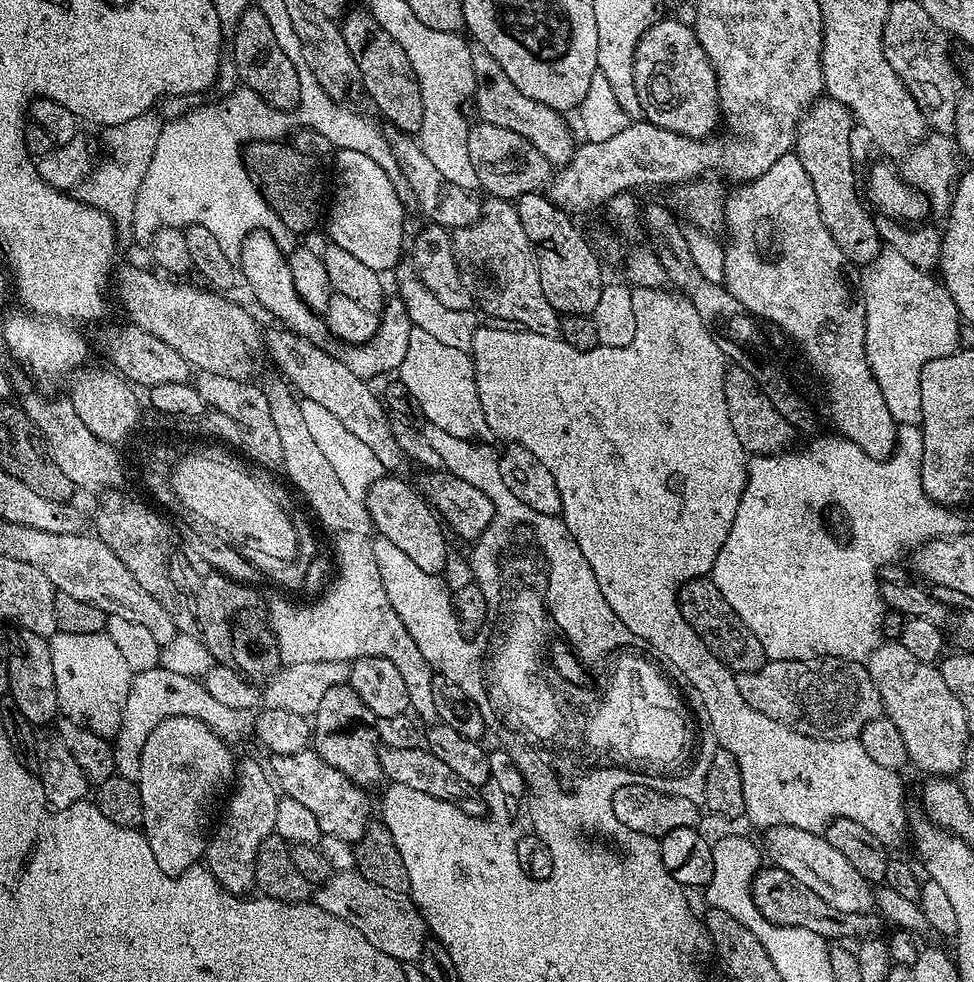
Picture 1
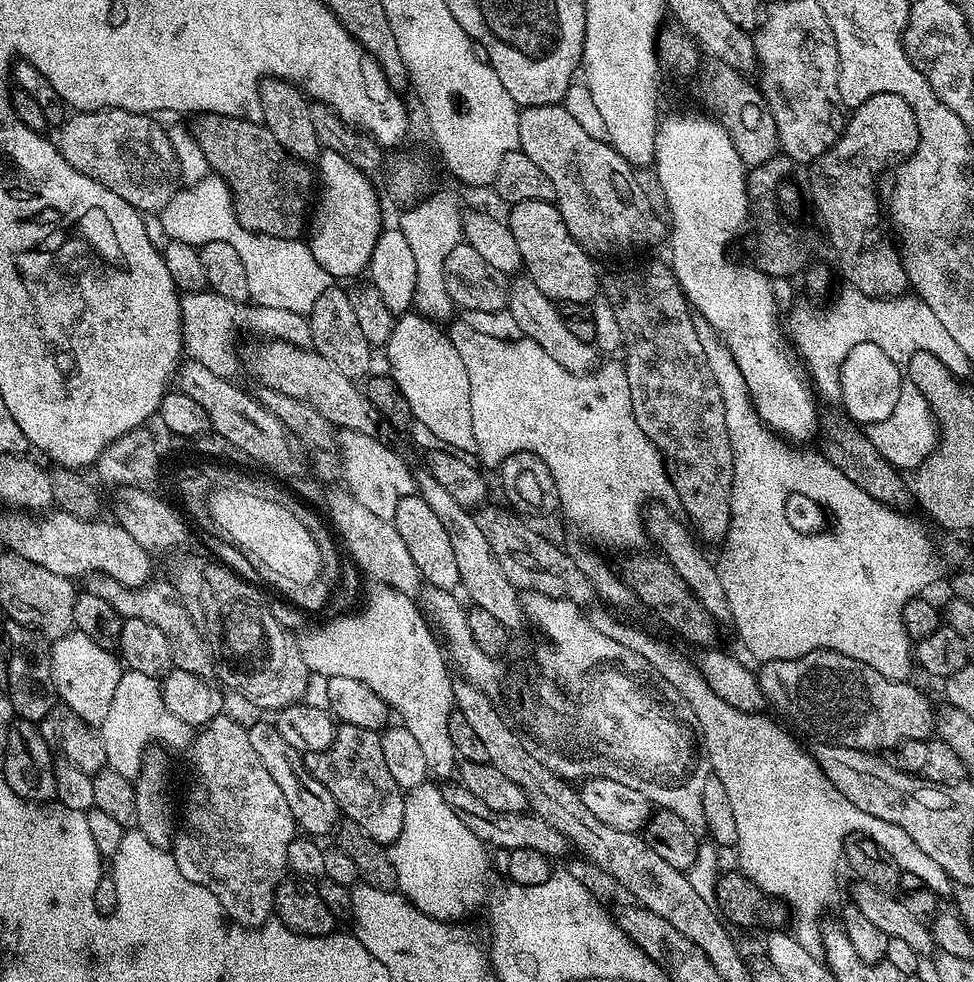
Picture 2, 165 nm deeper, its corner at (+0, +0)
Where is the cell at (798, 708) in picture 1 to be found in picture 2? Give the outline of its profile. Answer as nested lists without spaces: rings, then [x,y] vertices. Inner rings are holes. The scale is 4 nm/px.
[[[819,648],[817,652],[793,660],[765,660],[759,665],[758,675],[765,701],[771,707],[773,704],[793,724],[791,727],[797,733],[805,732],[806,735],[813,736],[813,741],[821,744],[876,752],[884,750],[880,748],[895,750],[907,740],[928,740],[931,732],[933,735],[934,712],[932,716],[932,704],[926,693],[919,692],[912,682],[886,678],[878,674],[874,666],[866,666],[866,662],[855,660],[846,654]]]

